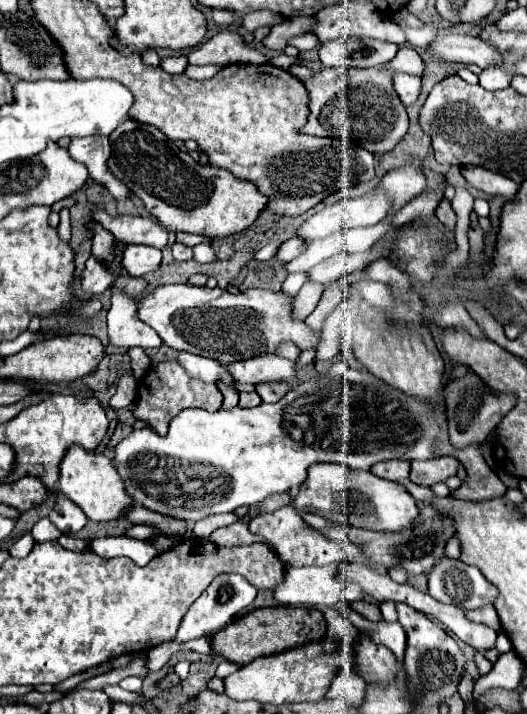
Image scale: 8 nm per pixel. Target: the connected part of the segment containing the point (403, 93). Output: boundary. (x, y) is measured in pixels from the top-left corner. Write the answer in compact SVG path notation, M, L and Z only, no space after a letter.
M394 71L392 73L392 83L394 83L394 89L396 89L396 93L398 93L398 97L400 97L400 101L404 105L412 105L418 99L418 93L420 93L420 77Z

